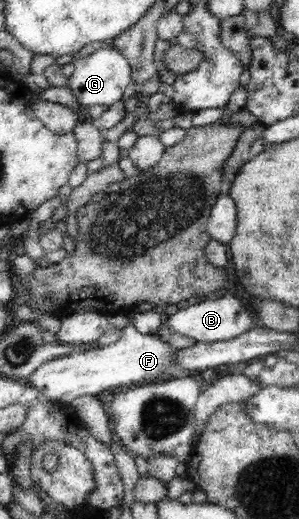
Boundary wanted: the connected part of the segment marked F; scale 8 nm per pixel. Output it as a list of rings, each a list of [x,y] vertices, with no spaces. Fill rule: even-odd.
[[[128,320],[129,324],[115,343],[102,348],[83,348],[81,351],[72,351],[65,357],[51,359],[28,375],[28,383],[43,392],[48,400],[70,403],[83,395],[97,396],[105,390],[121,385],[122,389],[125,389],[140,384],[164,382],[171,377],[183,377],[185,371],[174,363],[176,350],[155,333],[143,335],[131,322]]]

